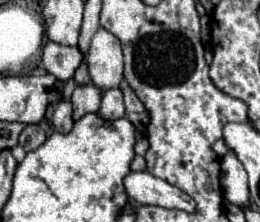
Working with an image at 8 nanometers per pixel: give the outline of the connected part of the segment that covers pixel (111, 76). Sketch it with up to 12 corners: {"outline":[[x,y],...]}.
{"outline":[[99,28],[87,64],[99,90],[117,88],[123,52],[111,32]]}

